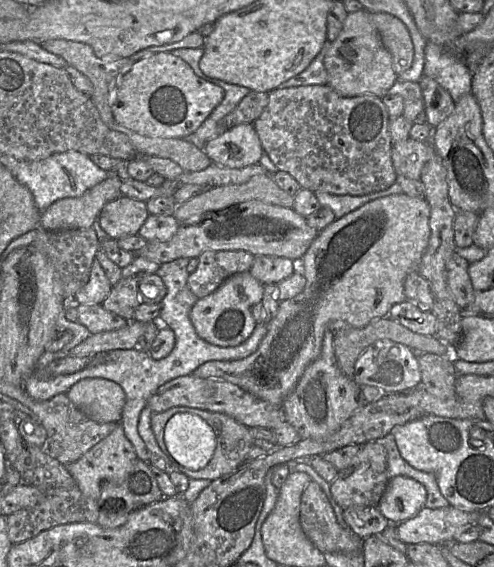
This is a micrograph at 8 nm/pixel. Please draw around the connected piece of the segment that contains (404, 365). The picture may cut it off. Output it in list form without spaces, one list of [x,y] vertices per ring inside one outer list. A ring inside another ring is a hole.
[[[390,339],[377,340],[364,350],[355,362],[353,378],[359,386],[374,386],[388,394],[407,393],[422,386],[420,365],[415,351]]]

